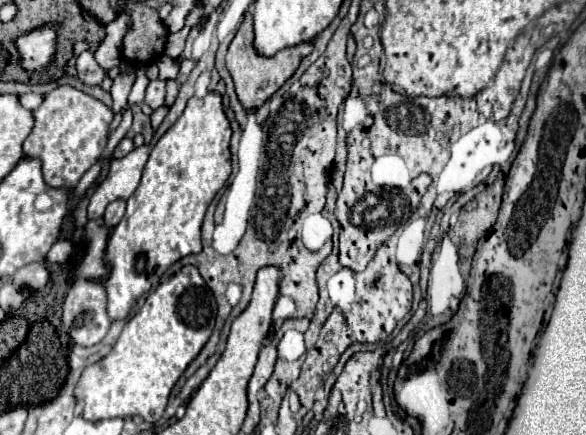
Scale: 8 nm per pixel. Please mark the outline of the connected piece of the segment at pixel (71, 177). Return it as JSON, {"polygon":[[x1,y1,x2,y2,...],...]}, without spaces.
{"polygon":[[60,85,44,95,42,105,32,115,34,129,24,141,24,157,42,161,42,175,48,187,72,191,80,177,102,157,114,111,70,85]]}

